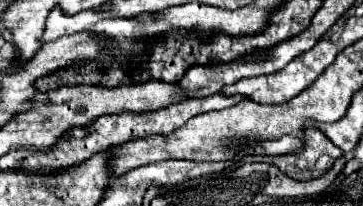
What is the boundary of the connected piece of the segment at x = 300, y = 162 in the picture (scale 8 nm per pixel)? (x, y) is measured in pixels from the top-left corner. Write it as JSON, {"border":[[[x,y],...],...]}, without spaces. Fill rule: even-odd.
{"border":[[[305,129],[303,133],[303,149],[299,153],[289,153],[289,155],[263,155],[261,161],[275,165],[277,169],[285,171],[293,179],[307,181],[323,175],[337,157],[343,155],[339,147],[335,147],[331,141],[325,139],[325,135],[319,129]],[[329,155],[329,159],[325,159]]]}

